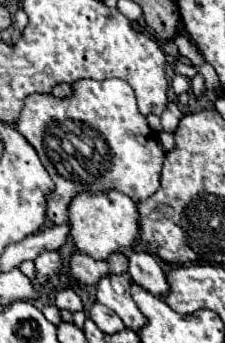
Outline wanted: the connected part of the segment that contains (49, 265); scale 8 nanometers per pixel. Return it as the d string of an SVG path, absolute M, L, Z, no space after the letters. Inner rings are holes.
M44 252L34 260L34 266L36 266L36 274L32 278L32 284L34 286L44 286L44 282L48 282L48 278L52 274L60 272L62 262L60 262L58 252Z

